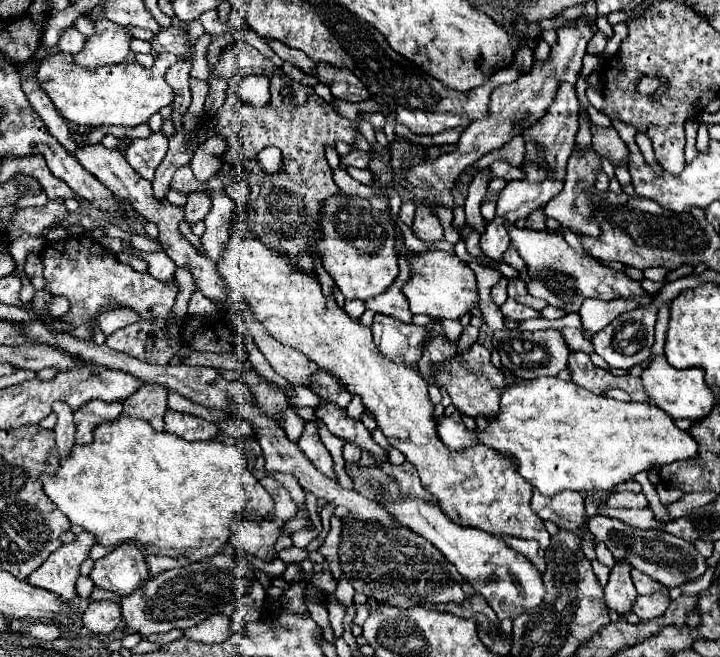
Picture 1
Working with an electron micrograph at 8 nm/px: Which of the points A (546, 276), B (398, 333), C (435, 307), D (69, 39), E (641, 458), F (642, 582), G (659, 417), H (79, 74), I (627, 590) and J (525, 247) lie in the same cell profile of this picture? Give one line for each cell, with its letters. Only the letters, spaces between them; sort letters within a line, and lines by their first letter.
A J
B
C
D
E G
F
H
I

